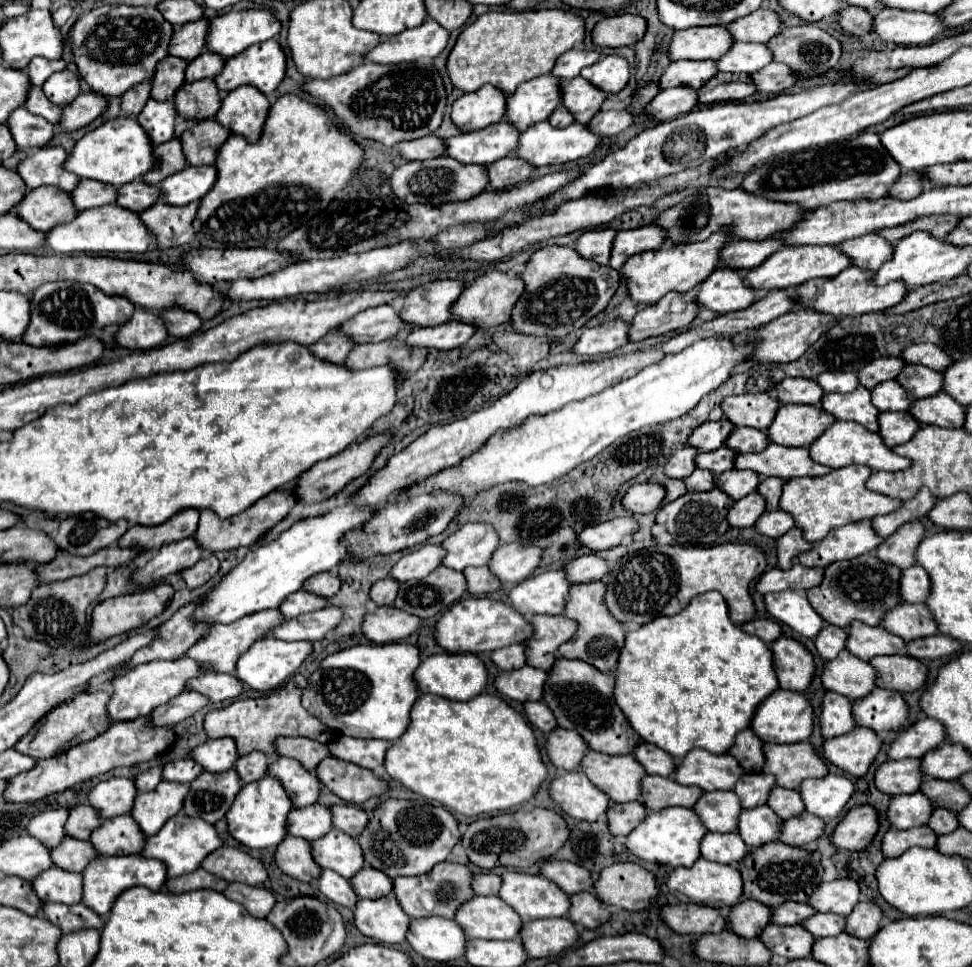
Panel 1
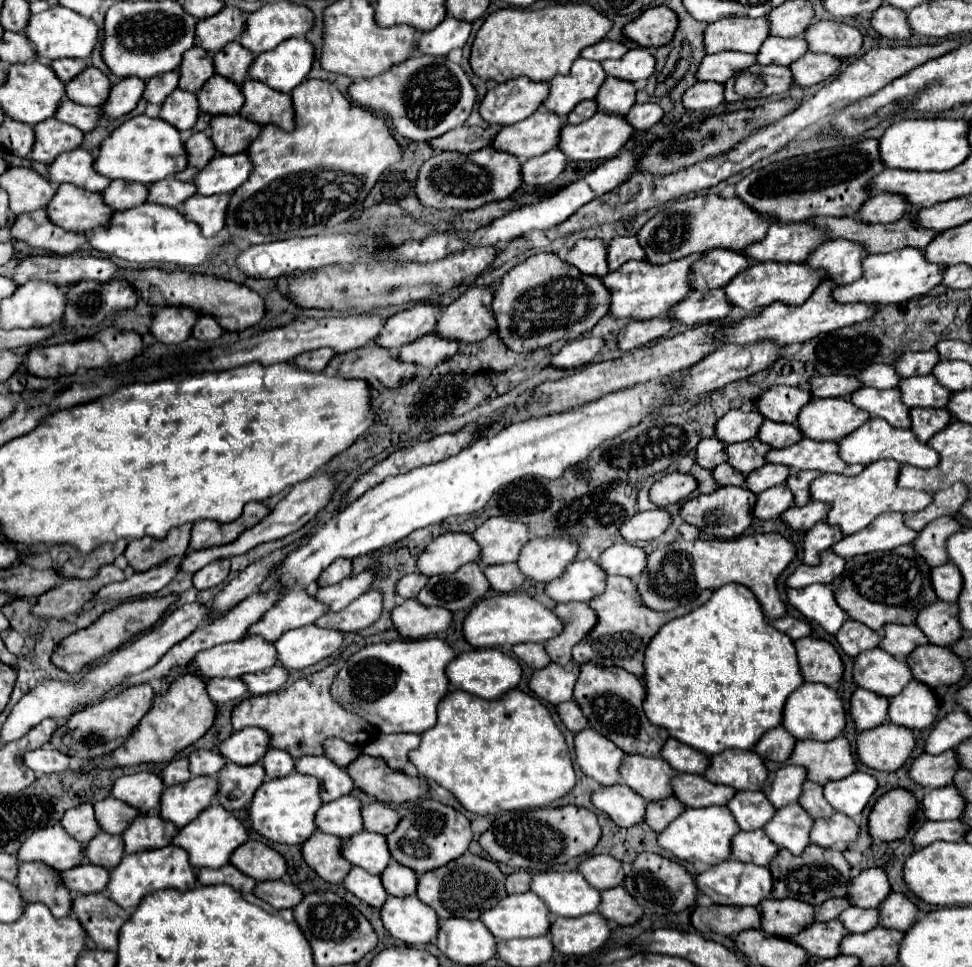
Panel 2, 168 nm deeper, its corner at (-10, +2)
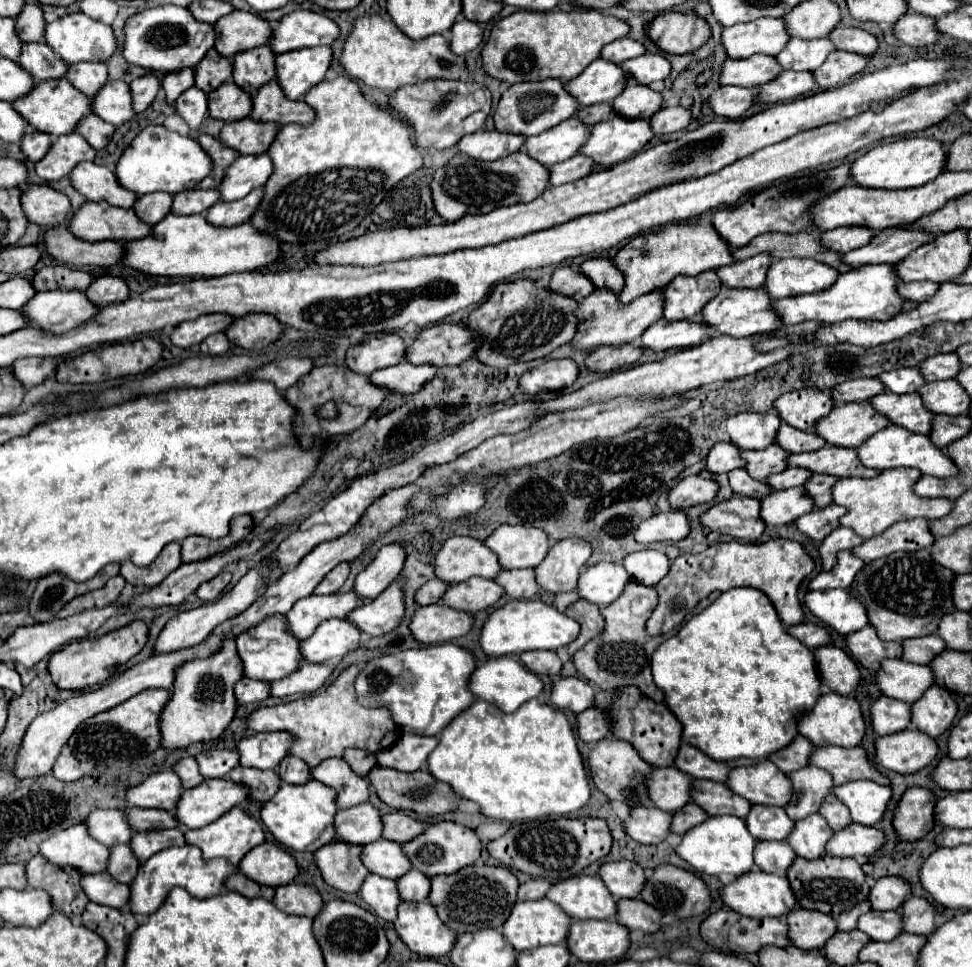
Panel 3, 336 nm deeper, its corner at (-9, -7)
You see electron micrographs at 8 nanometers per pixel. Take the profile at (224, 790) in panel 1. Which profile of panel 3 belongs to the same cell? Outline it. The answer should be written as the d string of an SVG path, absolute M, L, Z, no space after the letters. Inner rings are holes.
M235 767L229 773L229 779L245 785L249 789L249 801L265 803L271 799L279 789L279 775L275 771L261 771L261 769L249 769L249 767Z

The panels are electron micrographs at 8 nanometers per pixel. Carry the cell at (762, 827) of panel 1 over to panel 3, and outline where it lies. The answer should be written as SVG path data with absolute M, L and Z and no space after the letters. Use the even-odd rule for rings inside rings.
M813 813L805 819L795 821L793 831L785 839L797 857L803 859L817 859L821 853L825 853L825 843L833 835L833 829L819 817L819 813Z

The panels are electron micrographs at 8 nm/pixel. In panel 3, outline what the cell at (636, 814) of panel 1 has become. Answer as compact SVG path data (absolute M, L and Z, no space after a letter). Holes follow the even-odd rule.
M687 803L685 807L681 807L679 811L673 813L673 821L671 821L671 833L683 835L687 829L691 829L693 825L699 825L707 819L707 815L701 813L701 809L695 803Z

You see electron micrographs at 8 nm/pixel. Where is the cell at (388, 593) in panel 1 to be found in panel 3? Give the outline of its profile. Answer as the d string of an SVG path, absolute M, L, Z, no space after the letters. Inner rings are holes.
M439 579L427 581L427 583L415 593L417 605L431 605L431 603L437 603L439 597L441 597L441 593L443 593L447 587L449 587L449 585L443 583L443 581L439 581Z

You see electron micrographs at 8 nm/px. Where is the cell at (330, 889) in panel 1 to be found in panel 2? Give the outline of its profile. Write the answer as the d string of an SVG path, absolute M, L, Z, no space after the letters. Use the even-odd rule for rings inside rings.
M354 866L350 874L344 880L344 886L348 892L370 904L372 908L380 910L388 898L388 892L382 886L382 878L378 874L370 874L364 868Z

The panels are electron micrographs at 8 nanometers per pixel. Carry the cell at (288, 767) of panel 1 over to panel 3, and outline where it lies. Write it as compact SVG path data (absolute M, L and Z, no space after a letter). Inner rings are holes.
M327 759L311 769L311 777L323 785L335 789L335 803L339 809L349 809L353 805L365 803L369 797L367 779L355 775L343 759Z

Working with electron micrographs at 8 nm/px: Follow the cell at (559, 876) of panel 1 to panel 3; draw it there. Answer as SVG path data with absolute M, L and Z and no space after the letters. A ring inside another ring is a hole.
M609 861L603 863L599 869L599 877L605 887L611 891L615 899L623 897L637 897L639 889L643 889L643 869L633 861Z

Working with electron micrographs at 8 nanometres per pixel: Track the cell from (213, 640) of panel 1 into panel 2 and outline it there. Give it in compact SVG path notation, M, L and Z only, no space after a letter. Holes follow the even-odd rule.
M288 592L248 630L248 636L262 634L264 640L276 642L284 632L306 624L314 624L326 612L328 606L324 606L324 602L316 600L308 592Z

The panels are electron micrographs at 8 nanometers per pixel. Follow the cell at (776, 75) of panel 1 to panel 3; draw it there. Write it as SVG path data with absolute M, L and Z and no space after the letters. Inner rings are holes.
M833 51L825 63L813 71L813 79L817 87L835 87L843 85L847 79L857 75L867 65L867 57L857 53L845 53L845 51Z

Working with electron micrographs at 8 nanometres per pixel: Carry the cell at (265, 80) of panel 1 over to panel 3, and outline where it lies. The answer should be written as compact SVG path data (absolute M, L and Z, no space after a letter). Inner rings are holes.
M309 47L299 51L287 51L275 57L275 79L285 97L295 101L325 79L331 65L331 47Z

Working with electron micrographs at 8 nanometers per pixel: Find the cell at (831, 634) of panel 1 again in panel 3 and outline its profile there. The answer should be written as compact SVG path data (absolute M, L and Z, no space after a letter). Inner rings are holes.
M871 625L847 635L847 649L851 655L869 671L877 671L881 659L885 657L901 657L901 643L879 641L875 629Z

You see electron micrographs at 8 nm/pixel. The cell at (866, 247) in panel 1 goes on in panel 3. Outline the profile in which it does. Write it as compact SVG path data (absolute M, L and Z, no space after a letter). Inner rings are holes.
M775 259L767 273L765 289L773 299L819 293L835 285L839 271L815 259Z

